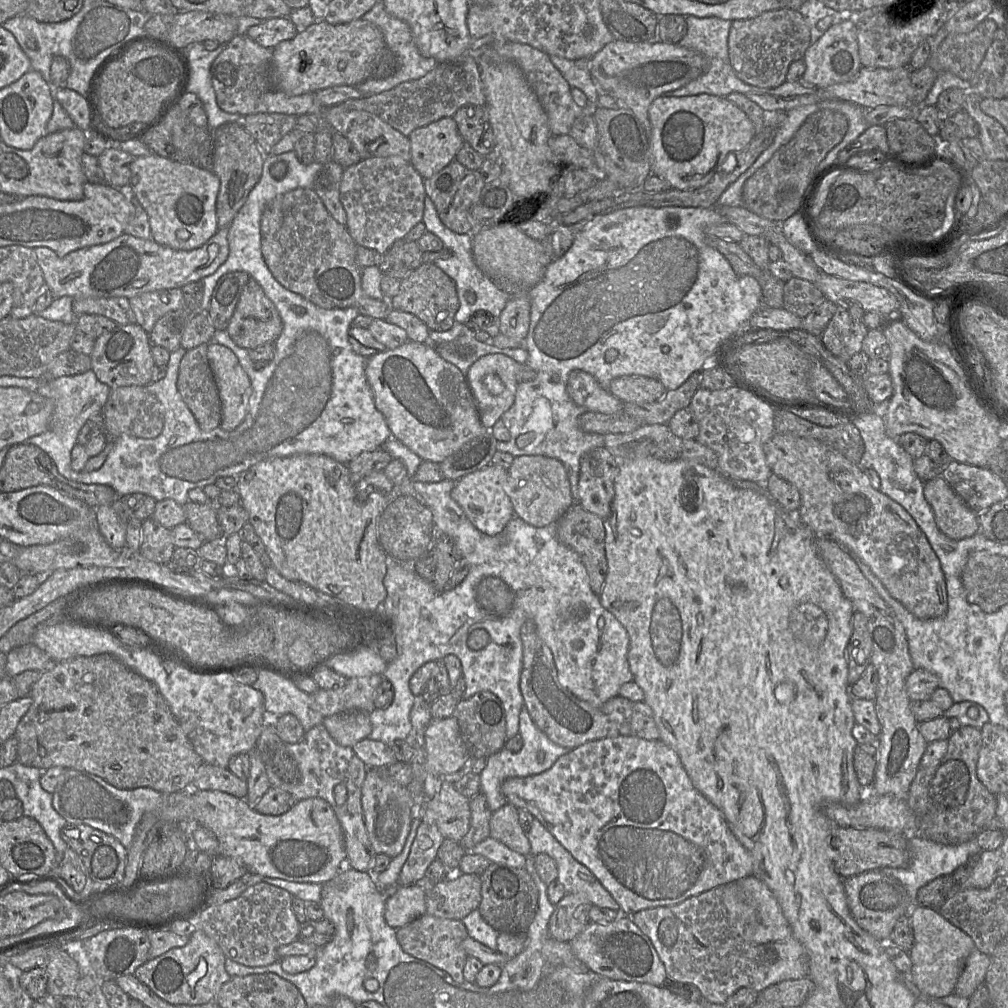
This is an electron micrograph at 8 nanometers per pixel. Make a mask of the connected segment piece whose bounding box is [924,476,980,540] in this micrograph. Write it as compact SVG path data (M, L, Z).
M942 476L924 483L924 497L933 510L938 529L950 539L961 540L980 531L977 513L965 504Z

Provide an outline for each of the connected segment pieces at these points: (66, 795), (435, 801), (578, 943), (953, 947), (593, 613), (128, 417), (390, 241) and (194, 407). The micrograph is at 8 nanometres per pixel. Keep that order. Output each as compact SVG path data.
M65 769L52 793L53 808L70 824L86 824L115 837L125 848L132 844L142 816L157 809L163 794L149 787L119 789L104 779L76 769Z
M444 779L438 794L427 799L423 809L433 810L437 828L444 839L459 842L470 827L469 801L454 788L452 782Z
M620 915L609 924L590 922L570 941L573 954L590 970L612 980L635 981L663 986L667 979L665 966L650 939L632 921Z
M916 905L908 915L914 934L914 945L908 952L912 961L908 978L928 999L953 994L967 957L976 948L973 939L946 920L937 909Z
M444 479L444 480L442 480L440 482L436 482L436 483L424 483L424 482L419 482L419 481L412 480L412 486L414 487L414 489L418 493L418 495L422 498L423 502L429 507L429 509L432 512L433 519L434 519L434 524L435 524L437 533L439 533L439 534L445 534L445 535L449 536L453 540L454 546L455 546L455 550L456 550L456 553L457 553L458 557L461 558L461 559L465 559L469 563L470 570L469 570L468 575L465 577L465 579L459 585L457 585L455 588L453 588L451 590L439 592L429 582L427 582L422 577L420 577L414 571L414 569L412 568L412 566L401 564L401 563L399 563L399 562L397 562L397 561L393 560L393 559L390 559L388 557L387 573L386 573L385 578L384 578L384 581L383 581L384 586L385 586L385 589L386 589L386 592L387 592L387 596L386 596L386 599L385 599L382 607L381 607L381 612L377 615L377 617L375 617L375 621L377 621L378 624L379 624L378 629L381 631L383 638L390 638L390 637L393 636L394 639L395 639L395 642L396 642L397 657L393 661L391 661L390 663L387 664L386 669L382 673L382 676L384 678L386 678L391 683L391 685L393 687L394 698L393 698L393 701L392 701L392 703L391 703L391 705L389 707L387 707L385 709L377 709L377 708L375 708L375 709L373 709L370 712L369 717L370 717L370 721L371 721L371 732L370 732L369 736L368 736L368 738L370 738L372 740L380 741L380 742L382 742L382 743L384 743L386 745L390 745L392 742L394 742L396 740L406 740L406 738L409 736L411 730L412 730L412 725L411 725L411 722L410 722L410 711L411 711L411 709L412 709L412 707L413 707L413 705L415 703L415 700L416 700L416 696L413 695L413 693L411 692L411 690L409 688L409 681L410 681L411 676L415 673L415 671L417 669L419 669L422 665L424 665L427 662L430 662L430 661L441 661L447 655L455 655L460 660L460 662L461 662L462 674L463 674L463 677L465 679L465 690L464 690L464 693L463 693L462 698L463 699L468 699L471 696L473 696L474 694L476 694L478 692L481 692L481 691L489 691L489 692L493 693L494 695L496 695L502 701L502 703L504 705L504 708L506 710L506 738L507 738L507 740L510 739L510 738L512 738L512 737L514 737L515 735L517 735L519 733L521 735L522 739L523 739L523 746L524 746L524 743L525 743L525 748L526 748L526 741L531 741L531 743L530 743L530 747L531 747L530 750L531 751L529 752L530 758L532 759L532 761L538 761L538 754L539 754L539 752L544 752L545 759L543 760L543 764L544 764L544 769L545 769L545 768L548 768L551 765L552 761L553 761L553 763L555 763L559 757L561 757L562 755L568 753L572 749L559 746L559 745L557 745L557 744L555 744L553 742L550 744L539 733L534 732L535 731L535 729L533 727L534 722L531 719L530 714L528 713L528 710L524 707L524 700L523 700L523 696L522 696L521 690L520 690L520 675L521 675L521 670L522 670L522 641L521 641L521 637L520 637L520 629L521 629L522 625L527 620L532 620L535 623L536 630L537 630L537 633L538 633L539 637L542 639L542 641L546 644L546 646L551 651L551 654L553 656L553 660L554 660L554 663L555 663L555 667L556 667L556 670L557 670L557 678L558 678L558 681L559 681L560 685L563 686L564 688L566 688L567 690L569 690L578 699L580 699L580 700L582 700L584 702L587 702L588 704L593 705L593 706L600 706L600 705L604 704L606 701L608 701L609 699L618 696L620 687L623 684L625 684L625 683L628 683L628 682L633 681L633 675L632 675L632 673L630 671L630 667L629 667L629 663L628 663L628 650L629 650L629 644L630 644L629 636L628 636L628 633L625 630L625 628L614 617L614 615L611 614L608 610L606 610L601 605L600 600L599 600L599 596L596 595L592 591L592 589L590 587L590 583L589 583L589 577L588 577L588 574L587 574L587 570L586 570L584 564L582 563L582 561L580 560L580 557L578 556L578 554L576 552L574 552L573 550L571 550L566 545L564 545L564 544L562 544L562 543L560 543L558 541L558 539L557 539L557 523L556 522L552 522L551 524L549 524L547 526L544 526L544 527L534 527L534 526L526 523L525 521L523 521L520 517L515 517L514 516L508 522L508 524L505 526L504 530L501 533L499 533L499 534L497 534L495 536L486 535L486 534L478 531L471 524L471 522L466 517L463 509L459 506L459 504L456 501L454 501L452 499L452 497L451 497L451 491L454 488L456 482L457 481L447 480L447 479Z
M132 385L111 388L102 414L104 417L104 433L108 440L99 454L88 459L84 467L86 472L98 470L103 465L112 450L113 441L122 434L149 439L157 437L163 429L163 408L146 386Z
M374 157L344 168L339 199L347 216L346 228L356 245L373 249L381 255L384 255L396 241L404 239L415 225L422 222L425 198L424 179L402 158Z
M201 344L185 352L180 360L177 378L178 392L203 431L213 430L221 422L221 401L207 359L207 347L208 344Z

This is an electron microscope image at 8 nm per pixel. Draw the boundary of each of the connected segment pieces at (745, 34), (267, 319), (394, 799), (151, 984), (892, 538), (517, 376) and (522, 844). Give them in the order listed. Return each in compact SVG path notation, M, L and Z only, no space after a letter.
M789 8L731 21L728 34L729 61L736 76L749 85L761 88L775 88L783 84L790 64L802 60L810 45L810 29L803 15Z
M250 277L226 329L239 347L253 350L274 343L283 329L281 317L262 287Z
M368 768L361 789L361 804L365 828L375 853L391 858L398 856L403 850L413 818L413 801L407 787L381 775L378 769Z
M197 928L189 942L139 966L135 977L158 997L173 1005L201 1005L215 1000L222 986L231 979L225 969L226 956L218 944Z
M776 432L765 443L764 453L772 473L799 491L801 505L795 514L816 536L830 538L857 555L869 566L889 594L917 618L932 619L946 613L948 603L944 574L925 534L901 505L870 485L857 464L819 440Z
M502 354L483 356L471 365L466 380L476 402L480 421L485 429L491 429L513 405L518 384L535 377L536 372L533 369Z
M508 802L492 812L490 837L524 856L530 854L530 842L527 838L527 833L520 826L518 809Z

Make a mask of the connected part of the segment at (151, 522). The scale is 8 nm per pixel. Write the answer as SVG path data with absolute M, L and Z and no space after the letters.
M152 517L142 522L140 554L144 558L164 564L173 557L175 548L171 529L165 528Z

